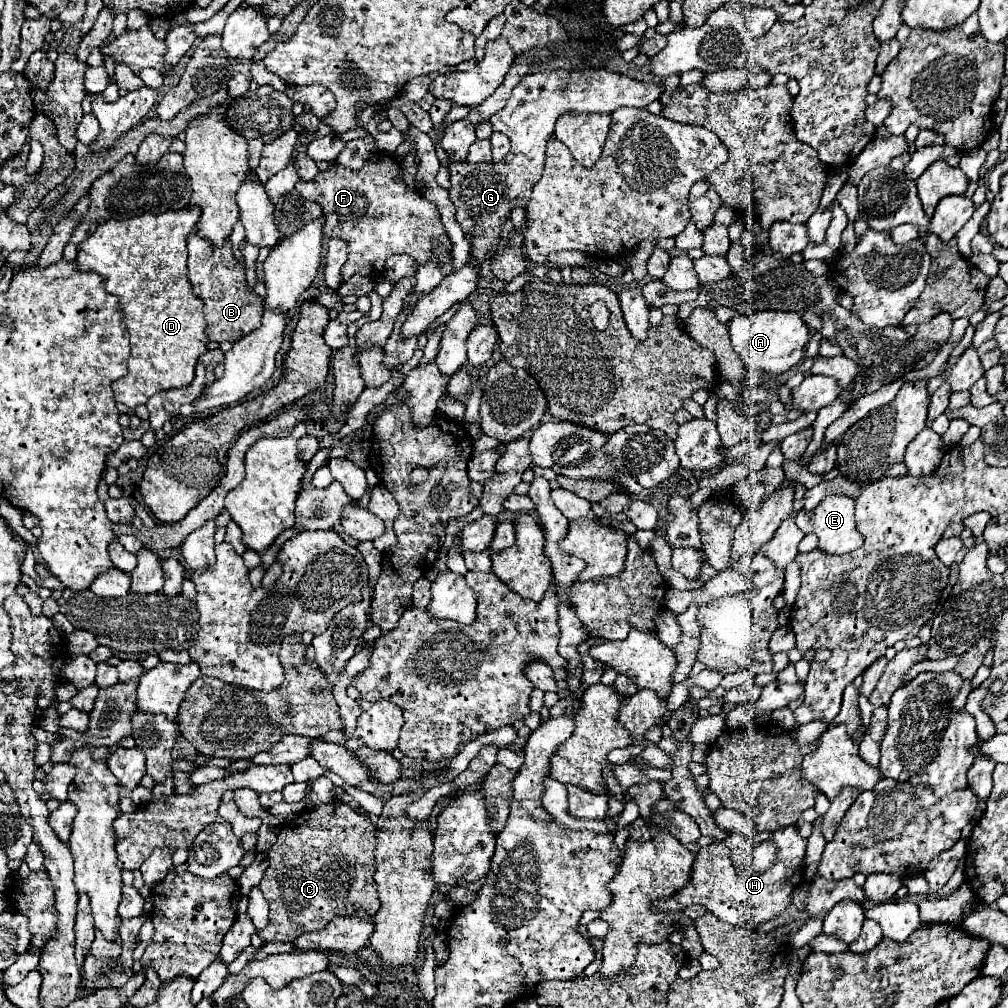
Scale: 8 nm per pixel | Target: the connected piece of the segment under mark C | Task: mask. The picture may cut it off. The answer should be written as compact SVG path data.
M331 799L329 803L317 805L311 811L303 811L293 821L285 823L279 829L277 841L273 843L269 857L269 867L259 883L259 889L263 897L269 903L269 925L259 931L259 937L265 943L277 943L277 941L295 941L299 935L307 931L319 931L325 929L327 923L337 917L375 917L375 911L379 911L379 897L375 887L375 823L353 811L351 807L343 805L337 799Z

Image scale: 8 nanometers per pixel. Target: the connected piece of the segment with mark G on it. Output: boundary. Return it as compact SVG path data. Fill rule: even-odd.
M585 69L585 71L545 71L527 75L515 89L507 105L490 118L494 132L502 132L511 139L511 151L499 163L469 163L449 159L451 189L449 199L455 205L455 219L465 235L471 235L471 257L455 273L447 275L431 293L419 297L413 313L403 323L403 335L421 335L439 315L453 305L465 301L477 289L481 265L499 249L505 219L515 207L527 207L533 185L541 179L545 165L545 147L553 137L555 121L563 113L613 113L617 107L647 107L663 95L665 87L659 83L641 83L627 75Z

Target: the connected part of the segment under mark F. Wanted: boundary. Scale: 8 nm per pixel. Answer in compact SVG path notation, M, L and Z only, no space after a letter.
M383 151L371 153L359 171L347 169L341 163L331 163L329 169L319 171L315 179L299 181L295 191L321 205L325 215L323 233L327 239L341 237L349 243L349 259L341 271L343 281L353 275L381 275L385 261L395 253L411 255L423 265L433 255L431 245L435 239L451 249L451 239L435 205L419 191L407 189L401 165Z

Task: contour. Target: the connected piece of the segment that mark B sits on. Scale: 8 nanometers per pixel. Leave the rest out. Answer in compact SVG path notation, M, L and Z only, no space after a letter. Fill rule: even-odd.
M191 231L187 239L187 249L189 249L189 259L187 259L189 281L193 285L193 293L201 297L205 303L205 319L207 319L205 335L209 337L209 341L235 343L245 333L259 327L263 301L253 291L247 291L245 267L243 263L235 261L231 241L227 241L223 247L215 247L213 243L207 243L207 239L199 237L197 231Z

